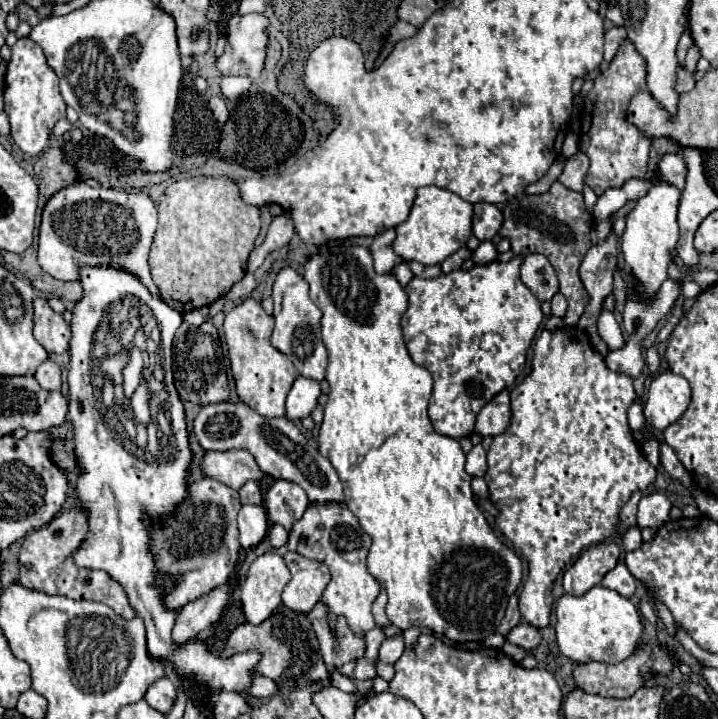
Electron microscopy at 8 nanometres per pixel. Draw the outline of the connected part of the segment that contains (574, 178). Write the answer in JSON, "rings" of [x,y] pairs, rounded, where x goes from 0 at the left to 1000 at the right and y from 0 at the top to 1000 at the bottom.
{"rings":[[[802,211],[797,220],[788,223],[788,231],[780,242],[780,253],[786,259],[791,259],[794,264],[802,264],[802,267],[811,267],[811,256],[813,256],[813,245],[819,239],[819,217],[813,211]]]}

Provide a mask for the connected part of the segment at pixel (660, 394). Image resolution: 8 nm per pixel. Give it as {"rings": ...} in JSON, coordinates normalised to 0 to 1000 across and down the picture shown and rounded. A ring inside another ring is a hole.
{"rings":[[[936,515],[919,517],[903,542],[897,562],[897,579],[903,590],[922,601],[928,592],[939,590],[961,559],[961,534],[953,523],[939,520]]]}

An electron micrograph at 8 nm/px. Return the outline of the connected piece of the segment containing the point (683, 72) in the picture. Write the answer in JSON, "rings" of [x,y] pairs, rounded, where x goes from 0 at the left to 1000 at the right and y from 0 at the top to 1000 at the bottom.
{"rings":[[[944,92],[942,95],[942,125],[944,128],[961,128],[964,122],[967,122],[967,103],[964,100],[958,100],[953,92]]]}

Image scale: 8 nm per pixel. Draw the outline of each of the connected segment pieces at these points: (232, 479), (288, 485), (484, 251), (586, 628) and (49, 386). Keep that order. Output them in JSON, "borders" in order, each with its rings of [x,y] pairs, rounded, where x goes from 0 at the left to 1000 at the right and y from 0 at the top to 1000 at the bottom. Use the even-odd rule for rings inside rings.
{"borders":[[[[345,626],[287,629],[281,651],[290,665],[301,665],[304,670],[323,676],[326,682],[337,679],[345,668],[362,668],[368,662]]],[[[384,668],[370,687],[368,704],[379,729],[393,729],[398,737],[404,737],[407,726],[412,726],[412,720],[423,715],[429,704],[429,690],[423,679],[409,670]]],[[[680,334],[680,337],[671,337],[671,339],[657,350],[657,362],[660,362],[660,367],[666,367],[666,370],[674,370],[674,367],[688,364],[691,356],[694,356],[694,350],[691,350],[691,345],[685,342],[682,334]]],[[[827,815],[813,829],[786,826],[774,837],[774,887],[780,907],[808,924],[844,921],[861,924],[872,918],[894,887],[894,862],[889,846],[858,821]]],[[[72,501],[61,503],[61,506],[50,515],[50,523],[47,523],[47,526],[53,529],[53,534],[56,534],[61,542],[70,542],[70,545],[84,542],[84,534],[86,534],[86,529],[84,529],[84,512],[81,512],[81,506],[72,503]]]]}

